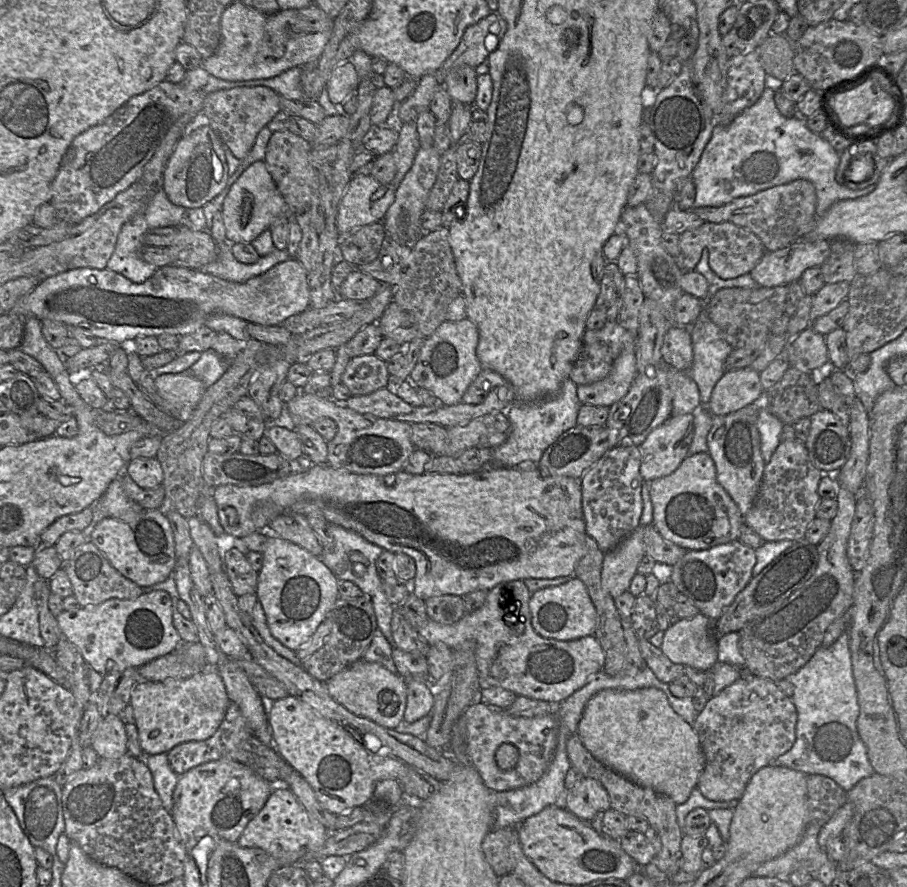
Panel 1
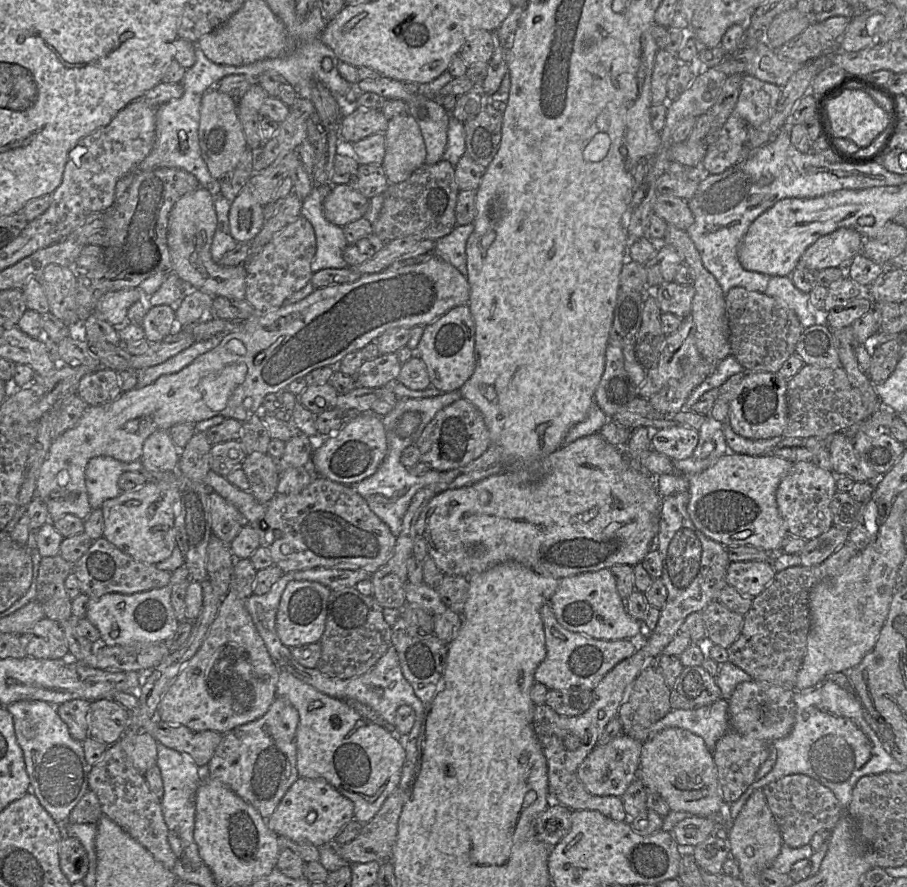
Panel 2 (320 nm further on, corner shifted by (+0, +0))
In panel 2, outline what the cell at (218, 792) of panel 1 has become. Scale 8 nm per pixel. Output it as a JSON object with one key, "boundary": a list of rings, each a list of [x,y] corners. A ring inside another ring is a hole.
{"boundary":[[[277,697],[268,711],[259,719],[240,725],[222,736],[207,766],[202,769],[204,778],[218,781],[247,803],[267,820],[275,811],[290,786],[299,778],[297,771],[296,730],[299,713],[287,700]]]}

